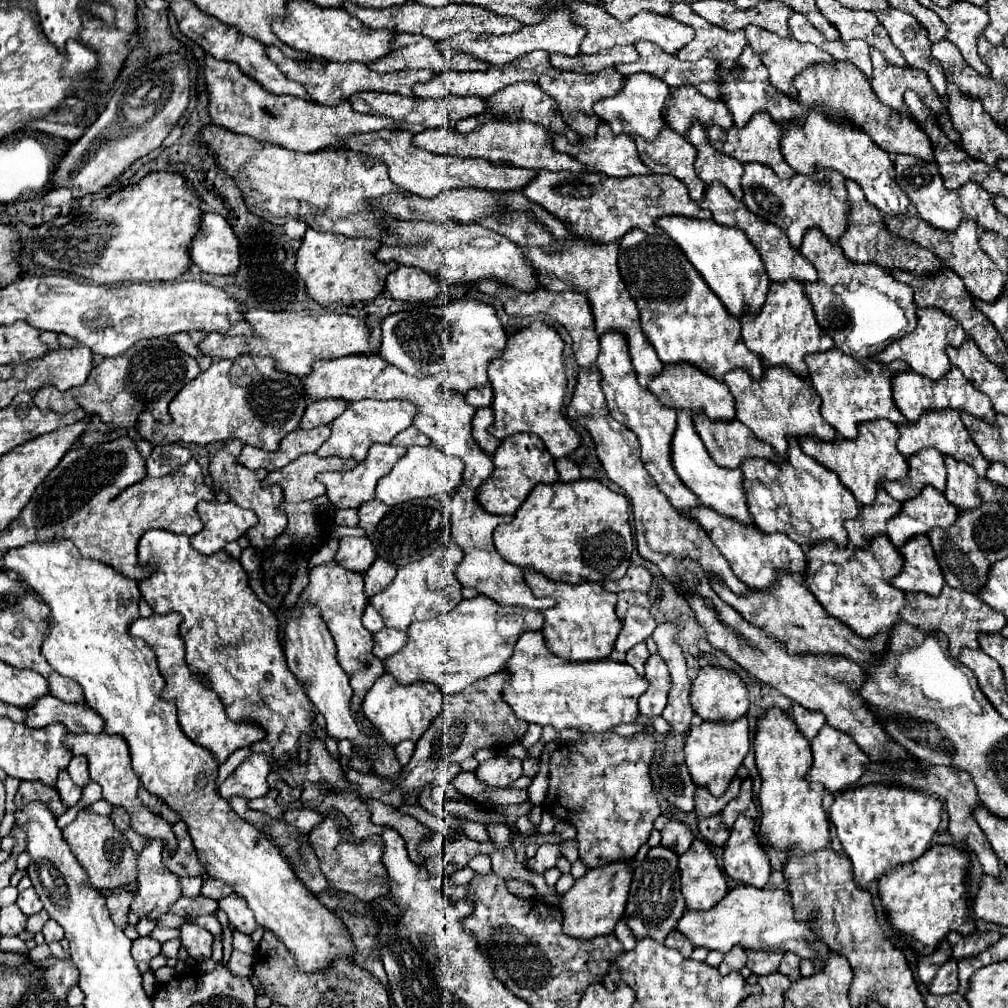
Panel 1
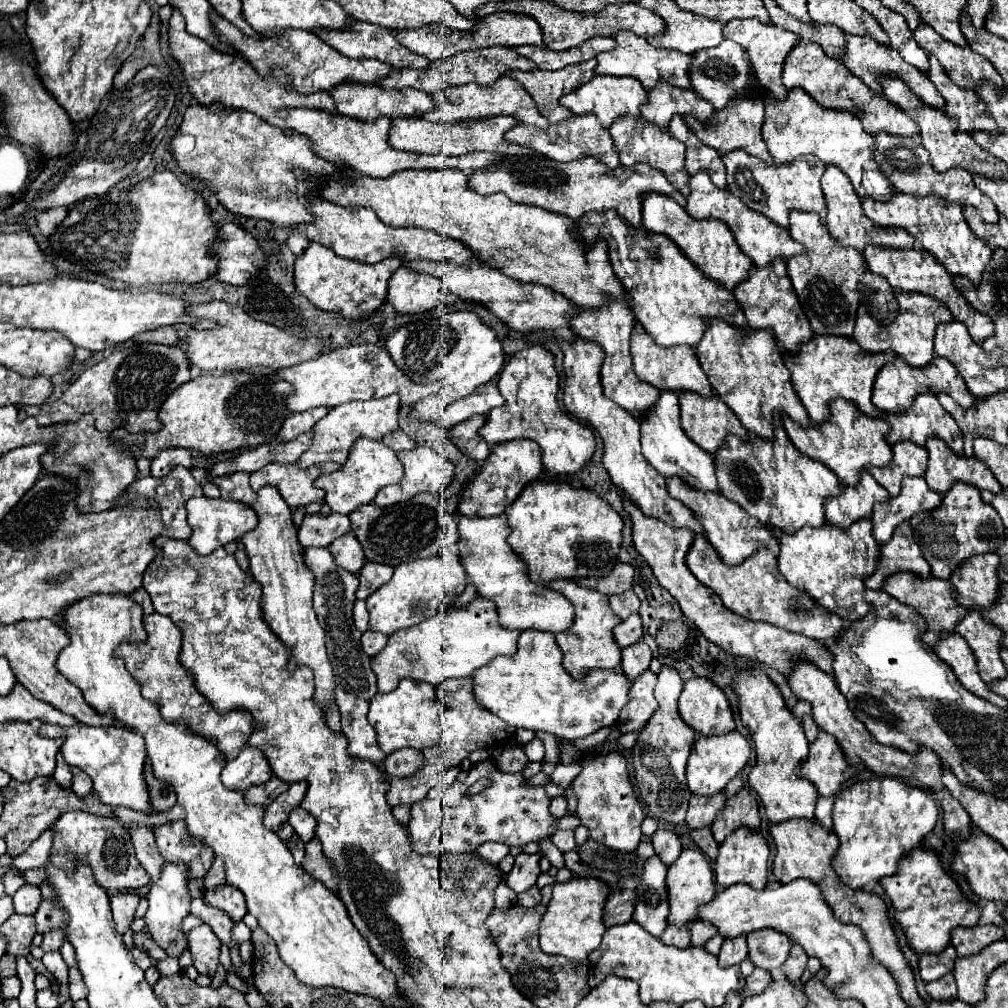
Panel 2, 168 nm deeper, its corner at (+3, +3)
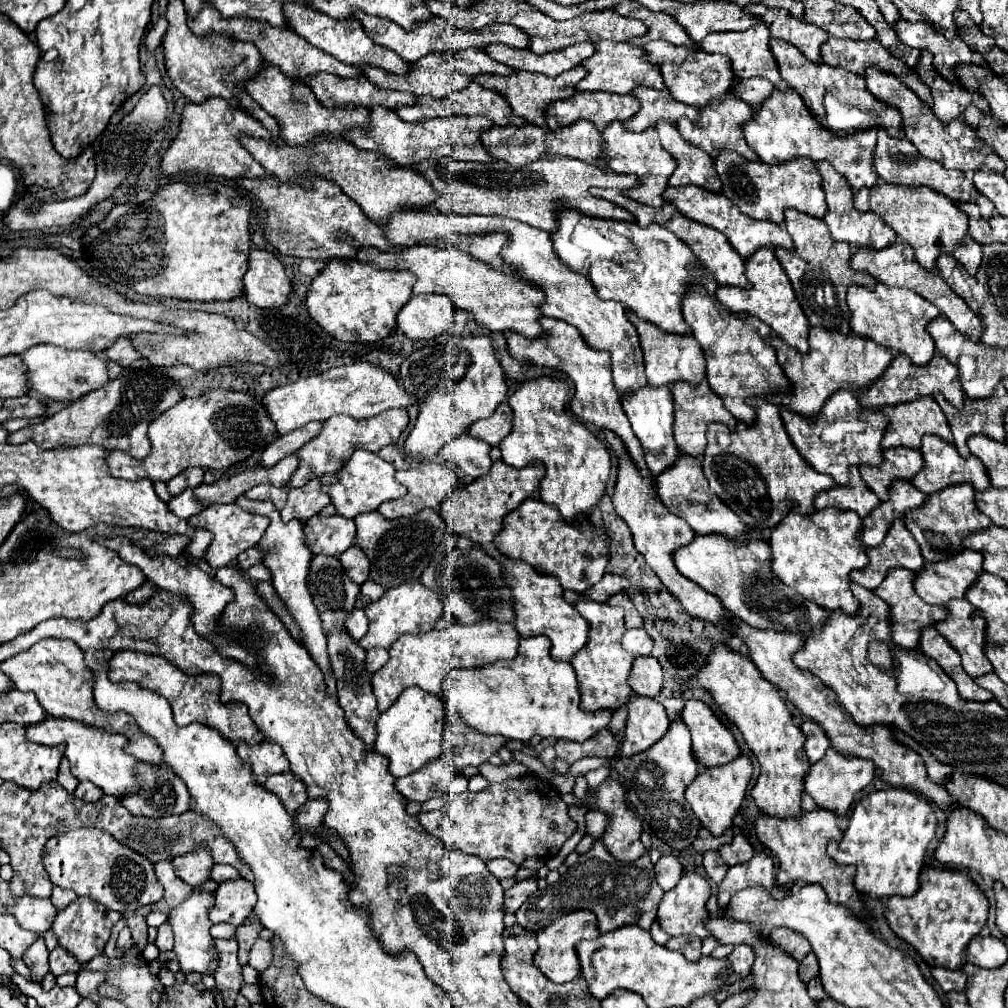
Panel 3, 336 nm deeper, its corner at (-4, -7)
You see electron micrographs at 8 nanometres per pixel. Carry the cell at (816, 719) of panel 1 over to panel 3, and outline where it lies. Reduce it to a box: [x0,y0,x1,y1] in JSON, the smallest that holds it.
[801,721,831,763]

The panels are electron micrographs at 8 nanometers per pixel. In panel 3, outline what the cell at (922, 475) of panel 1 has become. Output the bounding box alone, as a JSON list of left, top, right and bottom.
[861,447,923,501]

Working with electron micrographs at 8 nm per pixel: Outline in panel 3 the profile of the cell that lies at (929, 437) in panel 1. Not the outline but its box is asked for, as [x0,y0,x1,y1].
[881,397,953,447]

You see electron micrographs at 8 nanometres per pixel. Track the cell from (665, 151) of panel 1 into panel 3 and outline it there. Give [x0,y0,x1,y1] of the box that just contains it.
[601,123,675,207]

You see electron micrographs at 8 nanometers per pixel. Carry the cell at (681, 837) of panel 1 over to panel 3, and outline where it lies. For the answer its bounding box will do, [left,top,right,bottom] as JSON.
[655,855,683,891]

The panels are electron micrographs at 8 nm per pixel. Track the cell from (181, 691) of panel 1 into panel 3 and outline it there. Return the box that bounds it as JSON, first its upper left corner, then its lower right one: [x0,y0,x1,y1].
[109,649,259,745]

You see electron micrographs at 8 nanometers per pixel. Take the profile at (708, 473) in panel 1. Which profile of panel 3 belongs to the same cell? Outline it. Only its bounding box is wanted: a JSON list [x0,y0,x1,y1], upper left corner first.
[623,387,683,475]

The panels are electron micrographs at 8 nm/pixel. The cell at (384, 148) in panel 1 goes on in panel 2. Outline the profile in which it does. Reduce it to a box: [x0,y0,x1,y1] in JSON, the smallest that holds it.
[278,109,444,177]

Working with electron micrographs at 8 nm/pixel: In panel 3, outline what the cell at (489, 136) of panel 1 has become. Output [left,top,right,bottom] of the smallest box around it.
[347,107,491,165]

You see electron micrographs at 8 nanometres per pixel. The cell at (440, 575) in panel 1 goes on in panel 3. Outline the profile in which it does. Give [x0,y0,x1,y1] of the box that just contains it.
[359,581,443,649]

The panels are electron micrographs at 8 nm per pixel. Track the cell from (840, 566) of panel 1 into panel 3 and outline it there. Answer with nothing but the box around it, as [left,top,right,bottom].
[769,509,869,615]

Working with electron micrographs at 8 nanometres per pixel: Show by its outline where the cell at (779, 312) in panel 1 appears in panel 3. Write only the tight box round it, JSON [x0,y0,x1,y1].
[717,249,809,353]

